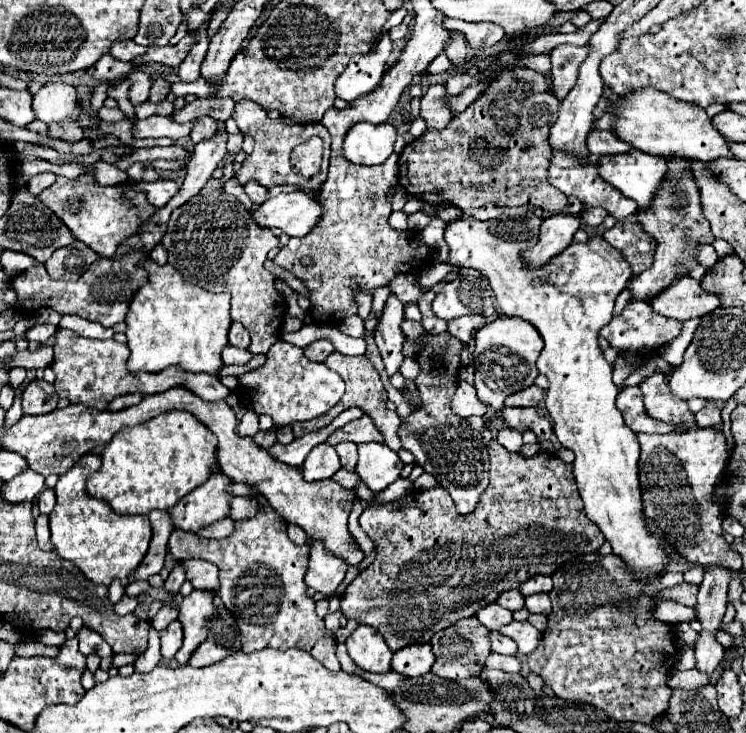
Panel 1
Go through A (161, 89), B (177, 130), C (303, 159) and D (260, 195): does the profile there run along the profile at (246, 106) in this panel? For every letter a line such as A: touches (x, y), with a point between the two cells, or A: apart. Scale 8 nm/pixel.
A: apart
B: apart
C: touches (322, 157)
D: touches (257, 182)

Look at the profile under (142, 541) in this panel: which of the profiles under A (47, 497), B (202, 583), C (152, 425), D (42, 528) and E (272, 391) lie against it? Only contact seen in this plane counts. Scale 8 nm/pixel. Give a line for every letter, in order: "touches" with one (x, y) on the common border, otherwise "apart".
A: touches (55, 501)
B: apart
C: touches (103, 499)
D: touches (49, 529)
E: apart

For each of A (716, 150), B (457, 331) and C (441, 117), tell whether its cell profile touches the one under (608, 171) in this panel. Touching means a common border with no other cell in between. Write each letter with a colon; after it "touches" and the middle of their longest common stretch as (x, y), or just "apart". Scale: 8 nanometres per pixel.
A: touches (649, 153)
B: apart
C: apart

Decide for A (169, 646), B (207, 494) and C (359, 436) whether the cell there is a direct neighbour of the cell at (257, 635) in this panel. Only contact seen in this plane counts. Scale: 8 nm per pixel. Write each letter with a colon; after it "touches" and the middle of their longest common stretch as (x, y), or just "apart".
A: apart
B: touches (186, 530)
C: apart

